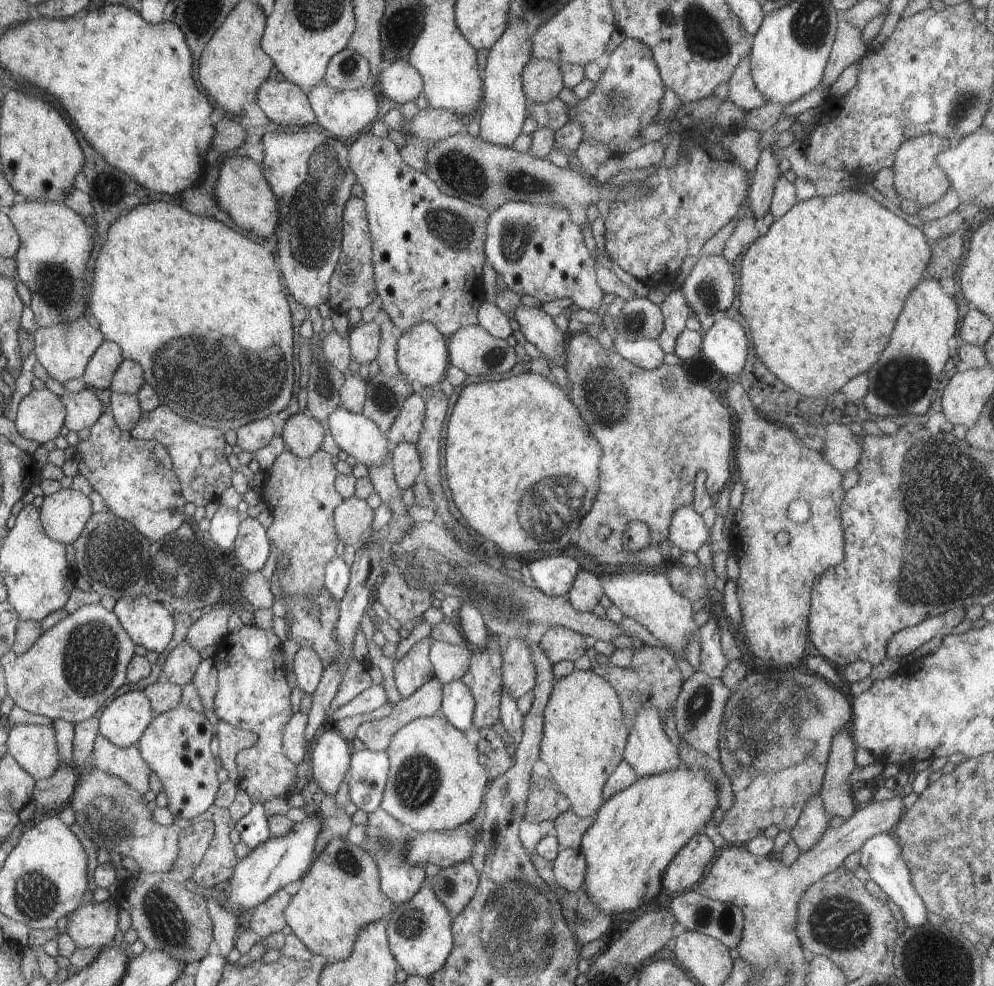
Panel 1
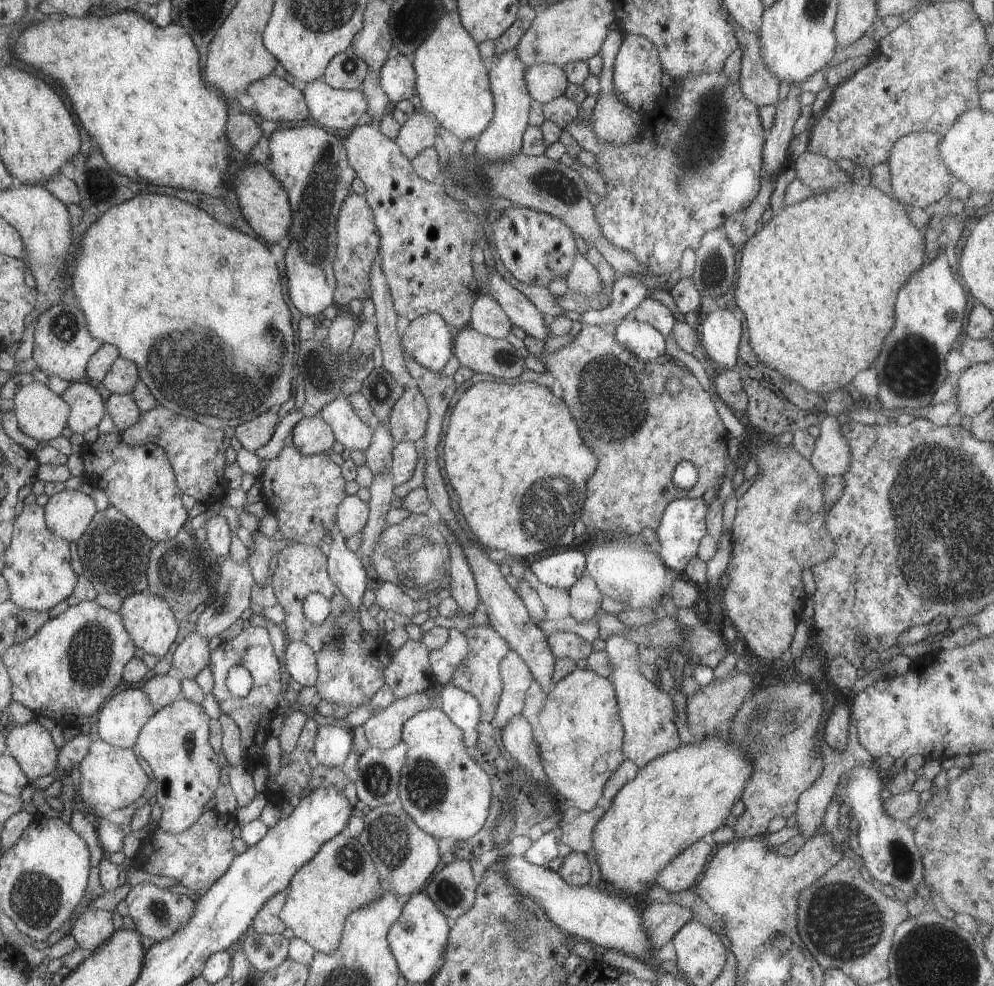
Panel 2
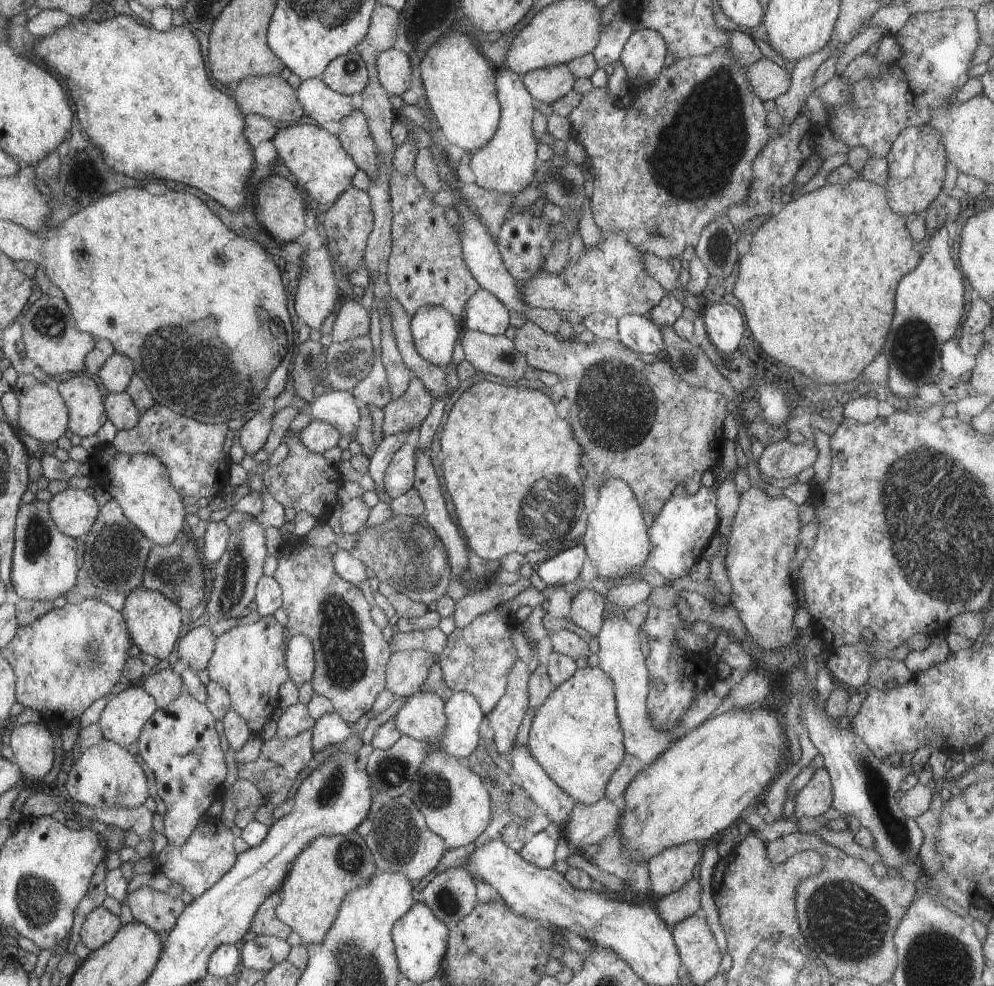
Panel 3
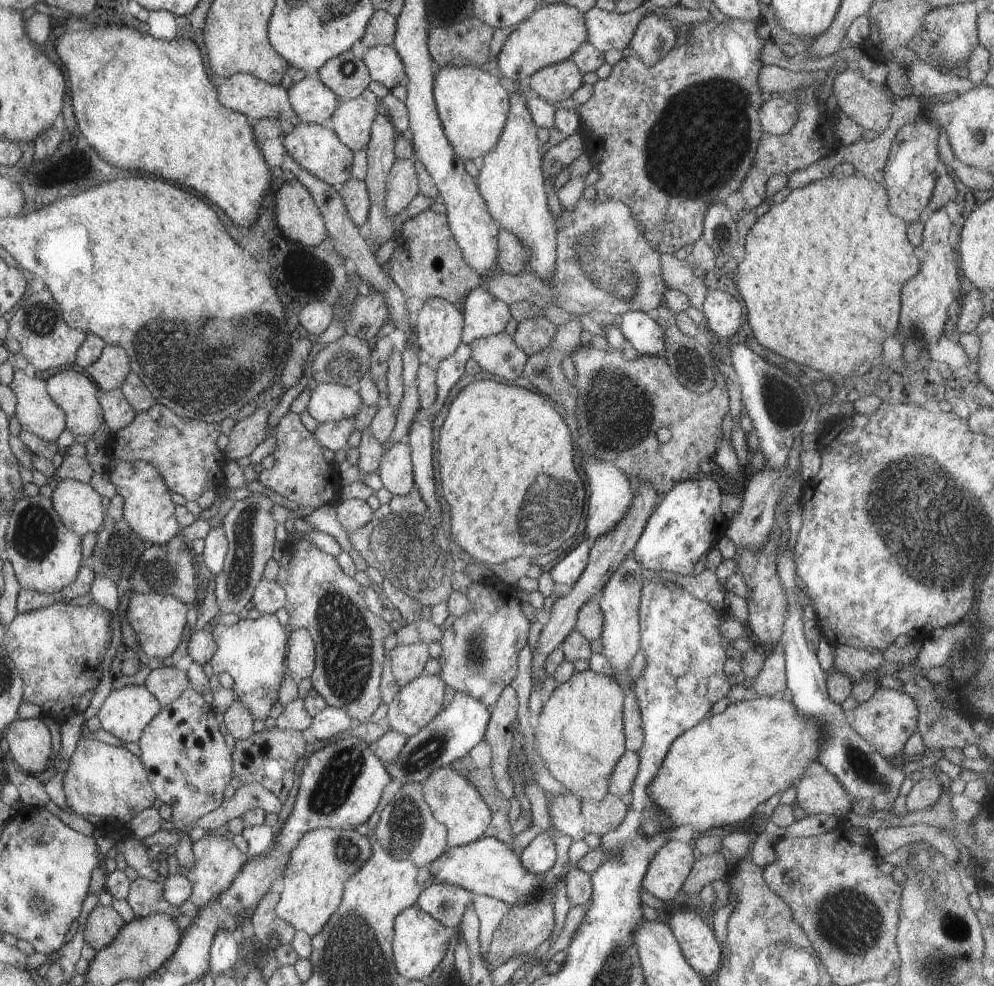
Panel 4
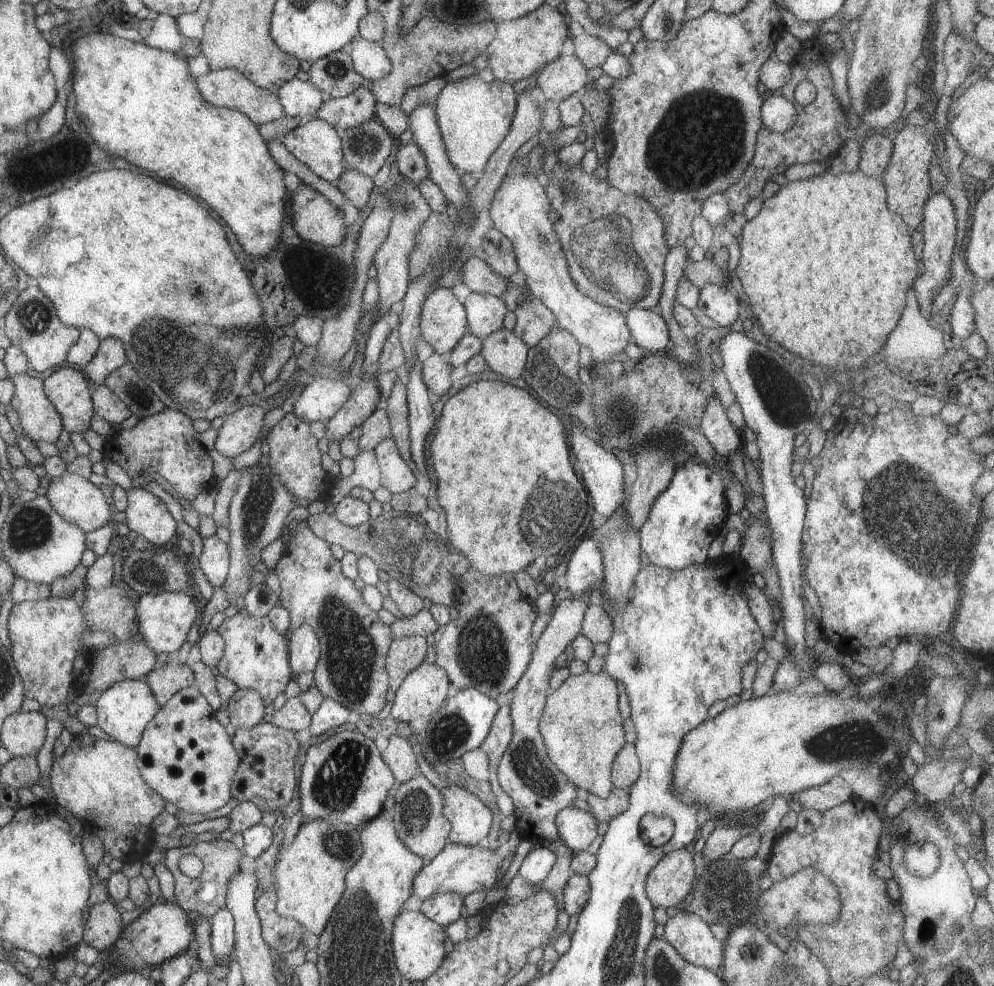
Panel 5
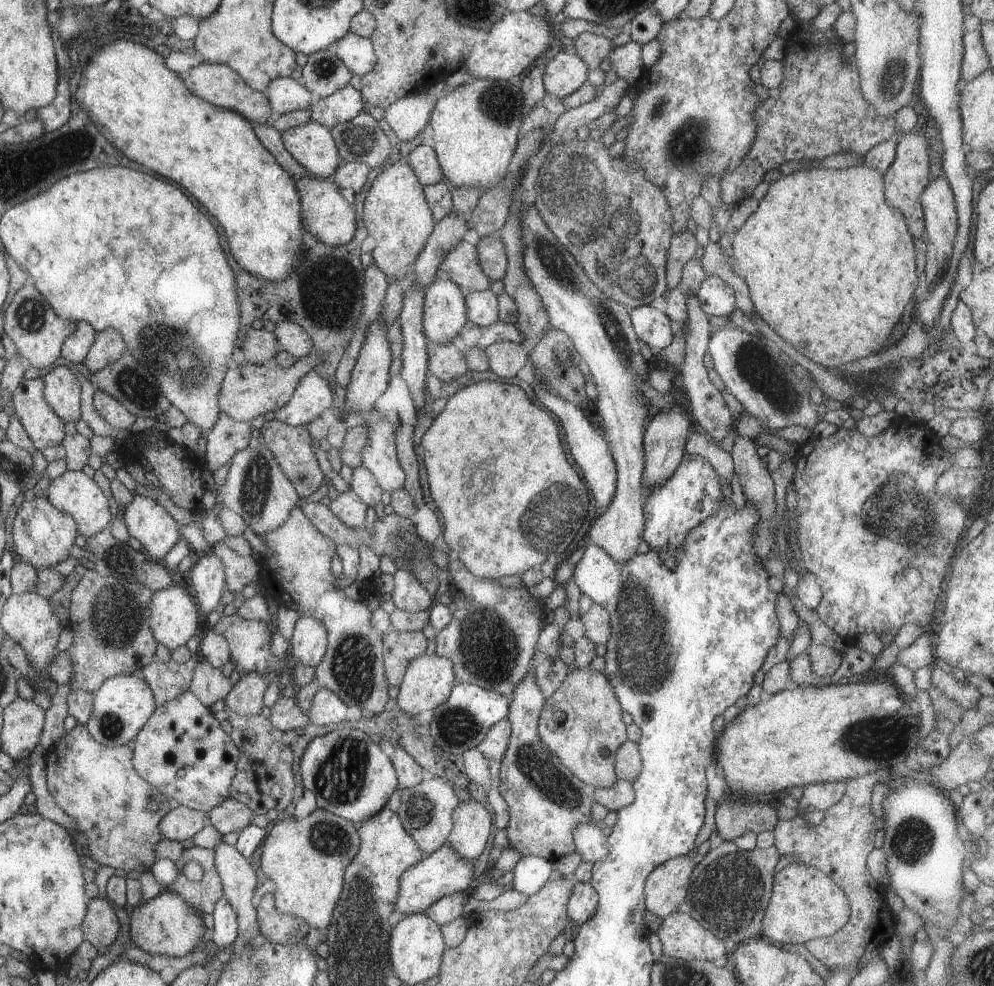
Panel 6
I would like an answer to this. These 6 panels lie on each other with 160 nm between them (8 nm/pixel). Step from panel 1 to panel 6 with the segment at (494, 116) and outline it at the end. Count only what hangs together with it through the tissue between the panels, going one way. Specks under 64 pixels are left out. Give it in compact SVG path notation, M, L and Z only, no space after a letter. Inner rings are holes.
M526 206L522 212L522 244L524 244L524 269L540 296L544 310L548 316L549 324L554 329L564 332L578 353L581 360L586 362L590 369L590 379L597 387L596 412L602 418L600 430L609 446L610 454L616 464L616 491L614 498L604 514L596 518L592 528L588 532L588 543L600 546L604 552L614 558L616 562L627 562L636 555L640 543L643 541L642 534L645 530L644 518L644 444L643 436L648 422L649 401L648 398L638 391L639 383L648 382L650 370L648 362L640 353L642 342L638 339L631 324L630 310L612 298L606 298L604 292L588 278L588 274L574 259L574 256L564 248L555 238L542 216L534 206Z

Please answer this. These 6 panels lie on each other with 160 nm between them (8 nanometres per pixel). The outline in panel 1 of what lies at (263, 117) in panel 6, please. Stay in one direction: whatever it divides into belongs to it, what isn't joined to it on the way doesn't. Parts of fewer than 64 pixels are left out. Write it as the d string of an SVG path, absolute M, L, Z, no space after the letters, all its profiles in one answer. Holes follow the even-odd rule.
M269 78L257 94L257 105L272 124L306 126L317 122L310 98L301 86Z

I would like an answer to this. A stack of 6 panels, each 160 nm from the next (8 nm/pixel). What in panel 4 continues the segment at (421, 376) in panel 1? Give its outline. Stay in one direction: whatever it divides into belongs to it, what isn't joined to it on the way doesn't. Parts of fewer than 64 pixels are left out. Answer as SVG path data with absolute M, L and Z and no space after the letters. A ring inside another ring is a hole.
M428 299L414 315L419 348L438 360L452 356L461 343L464 315L462 307L444 299Z

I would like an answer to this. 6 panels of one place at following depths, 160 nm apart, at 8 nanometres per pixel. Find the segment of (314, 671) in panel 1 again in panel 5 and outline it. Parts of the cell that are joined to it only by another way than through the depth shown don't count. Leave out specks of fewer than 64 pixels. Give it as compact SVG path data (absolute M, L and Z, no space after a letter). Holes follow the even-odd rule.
M308 624L296 628L289 632L288 642L291 644L291 668L298 676L302 673L314 673L316 666L319 664L320 654L323 653L320 647L320 638L312 626Z

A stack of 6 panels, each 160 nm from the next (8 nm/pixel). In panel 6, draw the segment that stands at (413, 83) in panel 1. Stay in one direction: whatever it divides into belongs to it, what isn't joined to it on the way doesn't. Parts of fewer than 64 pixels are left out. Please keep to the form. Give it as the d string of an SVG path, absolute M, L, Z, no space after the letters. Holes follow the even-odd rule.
M349 33L336 42L336 56L344 62L350 73L364 76L376 64L376 54L368 37Z

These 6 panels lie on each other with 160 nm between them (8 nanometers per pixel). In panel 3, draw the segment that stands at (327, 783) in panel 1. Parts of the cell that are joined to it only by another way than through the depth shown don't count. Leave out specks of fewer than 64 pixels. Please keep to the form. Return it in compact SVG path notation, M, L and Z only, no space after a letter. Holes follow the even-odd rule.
M336 712L325 714L322 718L315 721L312 728L313 732L313 750L322 750L329 744L338 744L352 736L349 723L347 723Z

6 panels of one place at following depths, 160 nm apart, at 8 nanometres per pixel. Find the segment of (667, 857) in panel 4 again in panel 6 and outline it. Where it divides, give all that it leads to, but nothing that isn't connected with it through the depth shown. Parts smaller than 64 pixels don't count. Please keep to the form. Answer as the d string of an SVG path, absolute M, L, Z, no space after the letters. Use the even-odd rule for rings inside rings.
M688 855L658 866L646 879L645 908L662 919L679 911L680 904L687 899L695 866Z

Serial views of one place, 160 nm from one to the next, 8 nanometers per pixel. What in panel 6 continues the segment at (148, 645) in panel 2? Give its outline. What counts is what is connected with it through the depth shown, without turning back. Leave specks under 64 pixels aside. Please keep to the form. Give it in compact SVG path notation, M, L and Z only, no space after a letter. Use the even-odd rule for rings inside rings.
M173 584L155 592L151 604L151 628L156 643L173 652L196 634L198 626L198 606L184 588Z

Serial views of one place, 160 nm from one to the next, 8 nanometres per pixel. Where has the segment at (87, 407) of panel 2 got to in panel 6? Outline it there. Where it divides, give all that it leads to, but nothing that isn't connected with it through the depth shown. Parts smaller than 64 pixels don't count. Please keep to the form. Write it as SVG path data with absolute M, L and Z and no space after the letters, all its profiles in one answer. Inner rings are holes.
M58 366L42 379L46 384L45 399L64 422L80 420L80 382L66 368Z

